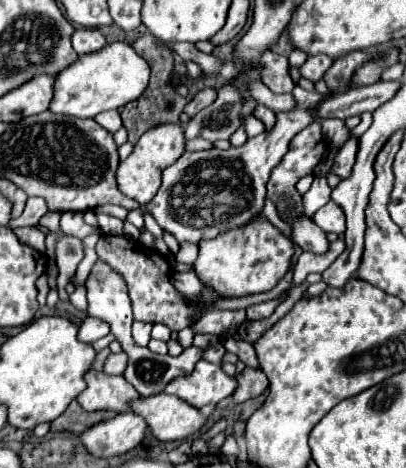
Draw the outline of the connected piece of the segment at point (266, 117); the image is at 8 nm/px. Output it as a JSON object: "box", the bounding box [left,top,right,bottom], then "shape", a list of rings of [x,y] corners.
{"box":[255,106,275,130],"shape":[[[257,106],[255,116],[265,124],[265,128],[267,128],[267,130],[271,130],[271,128],[275,126],[275,112],[273,112],[273,110],[269,110],[267,106]]]}

